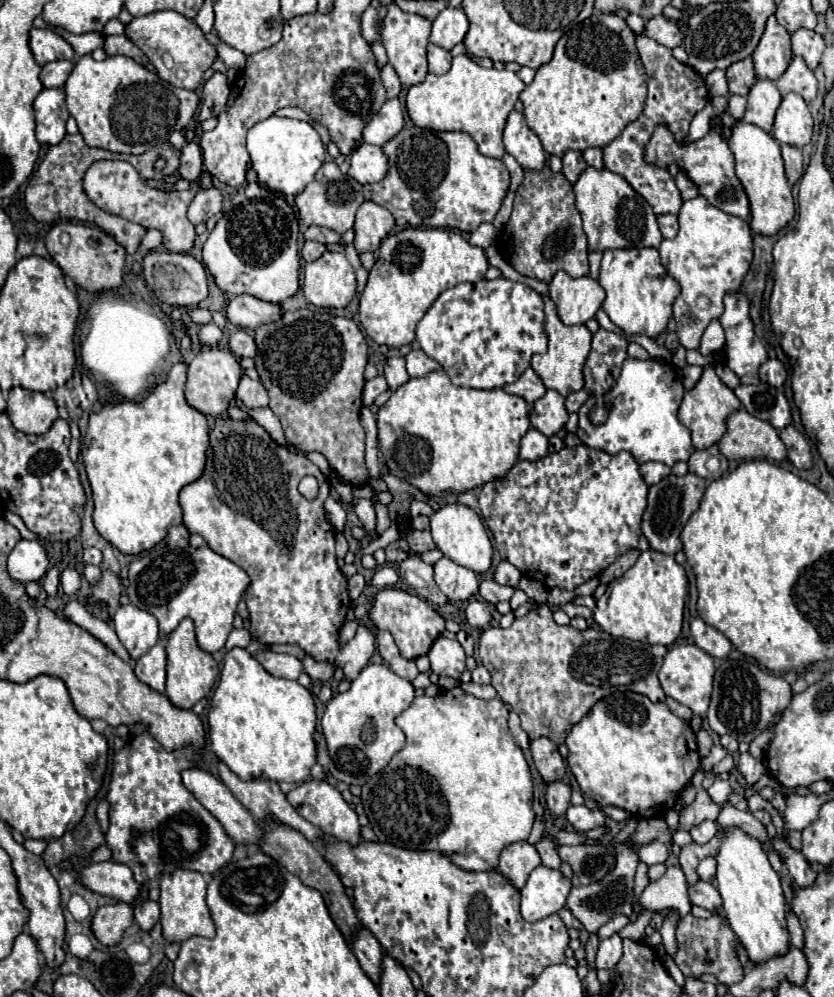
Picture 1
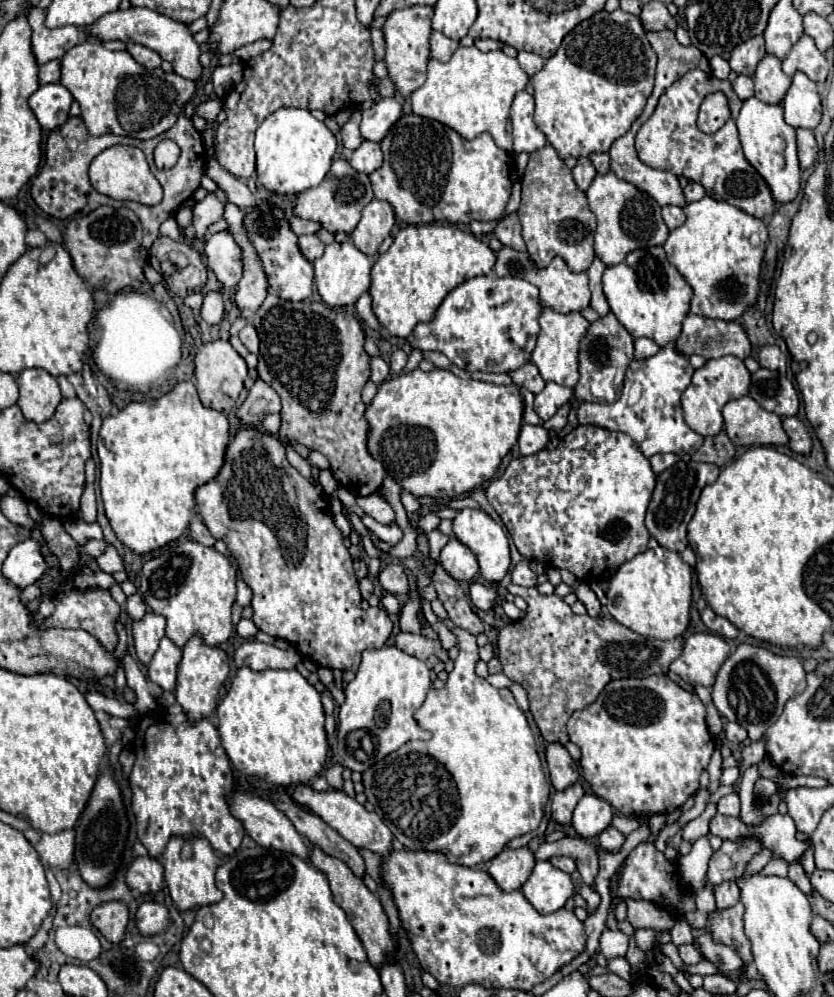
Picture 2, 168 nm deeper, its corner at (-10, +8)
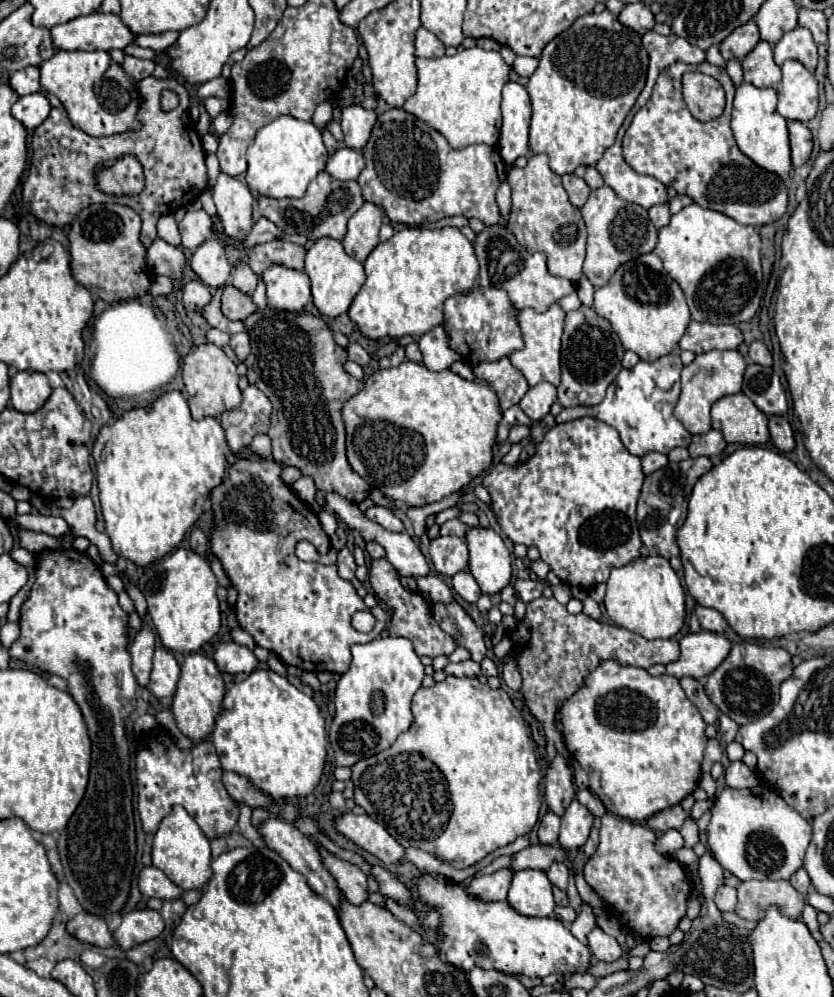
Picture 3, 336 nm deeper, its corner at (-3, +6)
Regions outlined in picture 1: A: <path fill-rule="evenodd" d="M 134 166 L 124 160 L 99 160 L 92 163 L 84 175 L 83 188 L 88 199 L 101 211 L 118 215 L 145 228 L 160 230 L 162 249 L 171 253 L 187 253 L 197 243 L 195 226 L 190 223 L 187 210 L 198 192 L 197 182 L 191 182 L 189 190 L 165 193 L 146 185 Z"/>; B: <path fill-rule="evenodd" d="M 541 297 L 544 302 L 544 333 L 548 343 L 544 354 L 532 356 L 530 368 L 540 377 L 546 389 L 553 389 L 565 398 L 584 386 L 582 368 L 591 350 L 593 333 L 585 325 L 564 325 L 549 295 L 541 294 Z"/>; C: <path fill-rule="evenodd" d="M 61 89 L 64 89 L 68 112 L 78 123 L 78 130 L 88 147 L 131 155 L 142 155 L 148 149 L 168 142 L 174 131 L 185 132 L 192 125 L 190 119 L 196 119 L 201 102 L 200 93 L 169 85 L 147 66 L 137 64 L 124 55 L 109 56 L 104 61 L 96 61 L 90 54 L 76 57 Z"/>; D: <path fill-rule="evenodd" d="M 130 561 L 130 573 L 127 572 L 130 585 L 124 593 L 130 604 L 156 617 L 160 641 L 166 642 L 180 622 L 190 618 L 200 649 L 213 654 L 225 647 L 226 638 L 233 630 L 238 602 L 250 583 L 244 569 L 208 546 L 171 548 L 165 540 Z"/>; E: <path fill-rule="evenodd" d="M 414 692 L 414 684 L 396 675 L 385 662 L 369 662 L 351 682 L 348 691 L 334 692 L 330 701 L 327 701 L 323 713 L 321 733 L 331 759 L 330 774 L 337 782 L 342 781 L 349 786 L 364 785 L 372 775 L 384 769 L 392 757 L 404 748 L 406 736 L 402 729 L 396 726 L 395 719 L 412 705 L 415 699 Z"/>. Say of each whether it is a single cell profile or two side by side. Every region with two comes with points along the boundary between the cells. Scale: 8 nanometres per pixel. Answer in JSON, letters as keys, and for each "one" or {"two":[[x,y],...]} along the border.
{"A":"one","B":"one","C":"one","D":"one","E":"one"}

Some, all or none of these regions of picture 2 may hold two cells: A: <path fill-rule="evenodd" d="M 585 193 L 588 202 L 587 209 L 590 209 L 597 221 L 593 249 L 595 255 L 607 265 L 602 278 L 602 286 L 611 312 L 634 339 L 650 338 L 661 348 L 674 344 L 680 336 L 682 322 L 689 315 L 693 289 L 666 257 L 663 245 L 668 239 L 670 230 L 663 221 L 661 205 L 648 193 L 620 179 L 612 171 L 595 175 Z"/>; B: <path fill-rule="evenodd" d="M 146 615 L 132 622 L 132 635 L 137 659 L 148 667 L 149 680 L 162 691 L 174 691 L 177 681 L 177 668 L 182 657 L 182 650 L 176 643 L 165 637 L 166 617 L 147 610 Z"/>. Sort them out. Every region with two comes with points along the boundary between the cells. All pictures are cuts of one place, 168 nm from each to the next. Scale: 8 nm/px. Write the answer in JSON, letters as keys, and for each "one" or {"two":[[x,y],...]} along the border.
{"A":{"two":[[662,246],[654,245],[636,248],[619,262],[607,266]]},"B":{"two":[[164,635],[155,651],[147,666]]}}

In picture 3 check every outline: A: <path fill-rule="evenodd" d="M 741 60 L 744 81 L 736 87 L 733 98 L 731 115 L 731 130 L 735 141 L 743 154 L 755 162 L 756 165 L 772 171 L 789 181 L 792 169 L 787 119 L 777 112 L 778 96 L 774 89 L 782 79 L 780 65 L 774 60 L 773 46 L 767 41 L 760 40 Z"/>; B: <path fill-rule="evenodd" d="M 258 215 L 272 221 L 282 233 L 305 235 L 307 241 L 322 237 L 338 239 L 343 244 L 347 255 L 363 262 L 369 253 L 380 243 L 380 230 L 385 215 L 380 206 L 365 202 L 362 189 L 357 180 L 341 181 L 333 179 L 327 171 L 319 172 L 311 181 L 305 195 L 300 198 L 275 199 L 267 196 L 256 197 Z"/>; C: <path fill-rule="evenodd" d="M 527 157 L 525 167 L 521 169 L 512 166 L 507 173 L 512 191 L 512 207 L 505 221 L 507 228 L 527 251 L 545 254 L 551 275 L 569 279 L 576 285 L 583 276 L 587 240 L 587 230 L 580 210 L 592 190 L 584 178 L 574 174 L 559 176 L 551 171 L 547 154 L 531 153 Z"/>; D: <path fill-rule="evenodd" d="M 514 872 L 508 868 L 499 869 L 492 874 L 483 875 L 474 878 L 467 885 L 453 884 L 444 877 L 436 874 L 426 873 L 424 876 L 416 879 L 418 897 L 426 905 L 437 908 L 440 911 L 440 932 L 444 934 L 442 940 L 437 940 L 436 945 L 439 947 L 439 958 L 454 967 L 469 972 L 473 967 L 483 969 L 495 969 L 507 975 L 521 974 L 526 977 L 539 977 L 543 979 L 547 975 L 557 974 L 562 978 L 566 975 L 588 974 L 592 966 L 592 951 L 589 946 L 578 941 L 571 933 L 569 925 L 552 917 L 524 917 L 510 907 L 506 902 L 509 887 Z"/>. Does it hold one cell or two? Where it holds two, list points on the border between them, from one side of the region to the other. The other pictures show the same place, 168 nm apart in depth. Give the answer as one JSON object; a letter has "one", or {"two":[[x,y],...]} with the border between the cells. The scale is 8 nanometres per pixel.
{"A":{"two":[[744,80],[752,82],[756,86],[771,86],[773,88]]},"B":{"two":[[365,202],[348,219],[346,233],[340,240]]},"C":{"two":[[562,176],[561,183],[568,199],[580,209]]},"D":{"two":[[466,887],[466,892],[478,900],[485,902],[505,901]]}}

